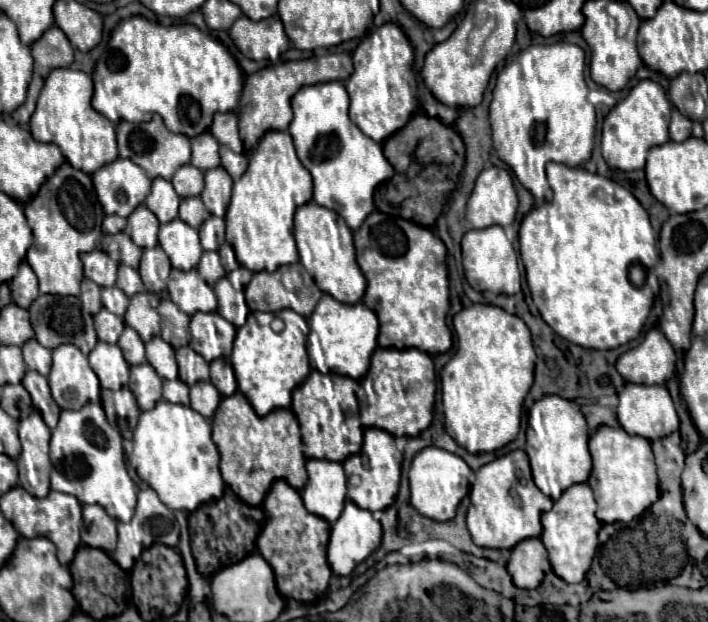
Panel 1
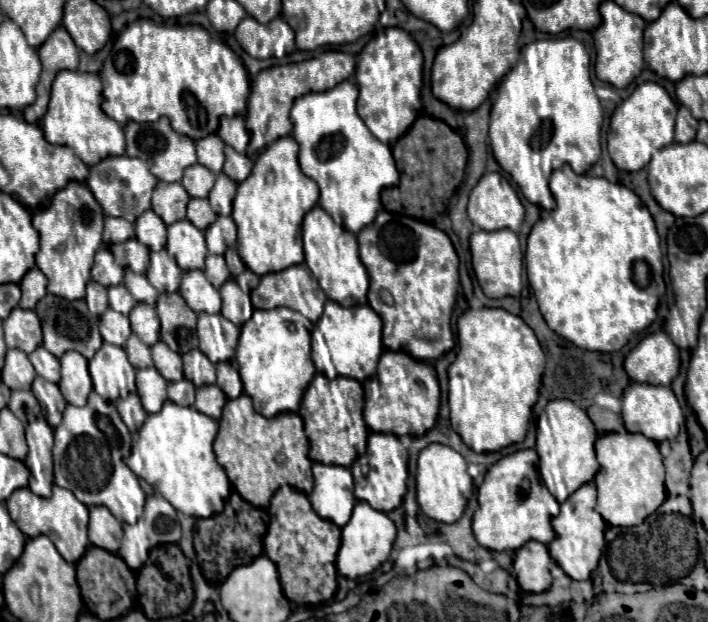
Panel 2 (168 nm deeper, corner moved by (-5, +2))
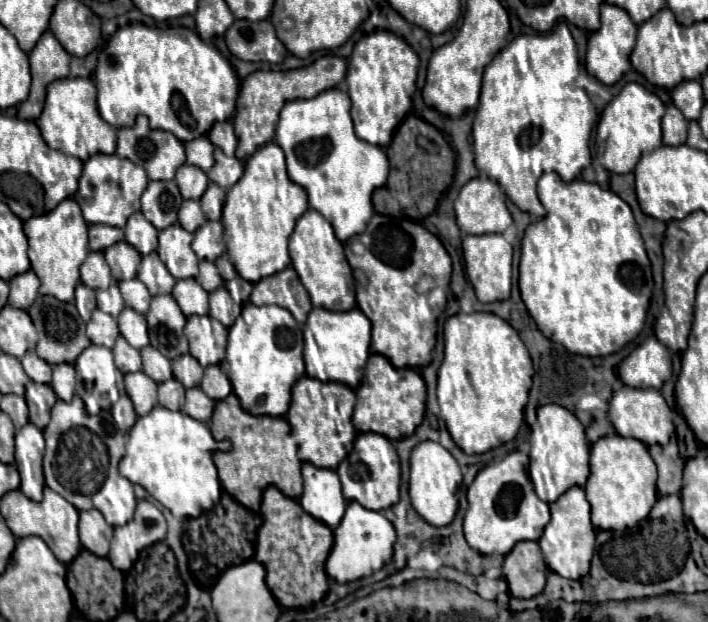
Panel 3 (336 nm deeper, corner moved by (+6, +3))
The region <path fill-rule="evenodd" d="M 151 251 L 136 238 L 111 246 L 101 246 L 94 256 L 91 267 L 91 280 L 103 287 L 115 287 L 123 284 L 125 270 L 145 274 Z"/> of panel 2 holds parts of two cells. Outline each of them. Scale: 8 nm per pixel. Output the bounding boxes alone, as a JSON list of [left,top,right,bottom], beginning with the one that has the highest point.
[[109,238,151,274],[91,246,125,288]]

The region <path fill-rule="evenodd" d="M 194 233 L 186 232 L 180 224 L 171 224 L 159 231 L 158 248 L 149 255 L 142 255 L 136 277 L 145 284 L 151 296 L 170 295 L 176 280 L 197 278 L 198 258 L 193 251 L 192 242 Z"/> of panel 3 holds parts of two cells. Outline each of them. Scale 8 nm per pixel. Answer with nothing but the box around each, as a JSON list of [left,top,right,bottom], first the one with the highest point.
[[157,224,198,280],[136,251,176,296]]

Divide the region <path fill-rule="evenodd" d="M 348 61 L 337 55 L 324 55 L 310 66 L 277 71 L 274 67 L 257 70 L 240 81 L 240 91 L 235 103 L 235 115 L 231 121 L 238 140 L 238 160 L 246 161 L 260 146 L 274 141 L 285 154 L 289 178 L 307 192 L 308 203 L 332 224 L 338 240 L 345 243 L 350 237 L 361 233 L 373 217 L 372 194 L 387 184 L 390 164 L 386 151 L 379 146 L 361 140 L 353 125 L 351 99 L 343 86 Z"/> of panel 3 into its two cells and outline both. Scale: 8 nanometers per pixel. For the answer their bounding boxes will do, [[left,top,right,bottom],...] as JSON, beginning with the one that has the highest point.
[[231,55,348,161],[274,85,390,243]]

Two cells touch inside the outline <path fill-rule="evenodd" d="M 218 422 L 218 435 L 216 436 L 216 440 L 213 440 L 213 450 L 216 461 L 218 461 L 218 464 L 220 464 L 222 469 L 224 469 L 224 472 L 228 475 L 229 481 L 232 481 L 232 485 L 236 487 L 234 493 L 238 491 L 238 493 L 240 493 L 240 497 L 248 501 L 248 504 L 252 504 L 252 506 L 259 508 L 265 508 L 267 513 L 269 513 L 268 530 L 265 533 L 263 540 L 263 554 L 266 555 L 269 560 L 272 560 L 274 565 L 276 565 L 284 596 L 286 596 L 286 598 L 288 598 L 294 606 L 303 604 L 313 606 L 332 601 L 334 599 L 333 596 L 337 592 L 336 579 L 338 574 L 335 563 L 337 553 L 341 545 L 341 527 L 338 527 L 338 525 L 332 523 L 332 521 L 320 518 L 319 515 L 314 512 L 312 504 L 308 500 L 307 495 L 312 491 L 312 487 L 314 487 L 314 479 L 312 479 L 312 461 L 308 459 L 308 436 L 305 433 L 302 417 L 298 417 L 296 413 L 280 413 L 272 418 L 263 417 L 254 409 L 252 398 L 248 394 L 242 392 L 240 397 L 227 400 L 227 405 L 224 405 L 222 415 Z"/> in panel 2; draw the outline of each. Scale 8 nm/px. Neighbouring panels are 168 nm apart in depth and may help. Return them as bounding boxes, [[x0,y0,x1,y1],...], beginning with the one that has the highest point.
[[213,392,313,508],[263,485,341,605]]

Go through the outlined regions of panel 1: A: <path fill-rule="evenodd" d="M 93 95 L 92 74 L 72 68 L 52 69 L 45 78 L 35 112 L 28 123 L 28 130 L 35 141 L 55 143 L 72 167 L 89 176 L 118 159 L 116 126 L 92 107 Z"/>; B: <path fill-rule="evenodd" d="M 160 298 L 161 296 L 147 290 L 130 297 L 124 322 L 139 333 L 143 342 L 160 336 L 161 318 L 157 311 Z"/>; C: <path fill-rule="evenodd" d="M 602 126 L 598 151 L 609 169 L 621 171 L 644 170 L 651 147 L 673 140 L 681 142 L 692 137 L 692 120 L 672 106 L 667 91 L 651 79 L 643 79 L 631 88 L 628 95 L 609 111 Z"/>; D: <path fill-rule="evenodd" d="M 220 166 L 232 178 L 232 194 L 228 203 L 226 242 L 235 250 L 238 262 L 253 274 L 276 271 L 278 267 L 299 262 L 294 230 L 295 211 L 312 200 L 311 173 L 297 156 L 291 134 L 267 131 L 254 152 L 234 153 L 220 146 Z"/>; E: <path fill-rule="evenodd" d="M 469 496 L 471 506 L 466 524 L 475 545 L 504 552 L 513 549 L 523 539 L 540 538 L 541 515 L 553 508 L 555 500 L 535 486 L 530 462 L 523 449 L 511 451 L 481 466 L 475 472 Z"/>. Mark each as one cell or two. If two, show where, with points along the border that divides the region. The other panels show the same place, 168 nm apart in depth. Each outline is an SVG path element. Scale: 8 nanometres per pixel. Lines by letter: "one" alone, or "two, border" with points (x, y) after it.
A: one
B: one
C: two, border (672, 106), (667, 129), (670, 139)
D: two, border (249, 155), (246, 168), (232, 182)
E: one

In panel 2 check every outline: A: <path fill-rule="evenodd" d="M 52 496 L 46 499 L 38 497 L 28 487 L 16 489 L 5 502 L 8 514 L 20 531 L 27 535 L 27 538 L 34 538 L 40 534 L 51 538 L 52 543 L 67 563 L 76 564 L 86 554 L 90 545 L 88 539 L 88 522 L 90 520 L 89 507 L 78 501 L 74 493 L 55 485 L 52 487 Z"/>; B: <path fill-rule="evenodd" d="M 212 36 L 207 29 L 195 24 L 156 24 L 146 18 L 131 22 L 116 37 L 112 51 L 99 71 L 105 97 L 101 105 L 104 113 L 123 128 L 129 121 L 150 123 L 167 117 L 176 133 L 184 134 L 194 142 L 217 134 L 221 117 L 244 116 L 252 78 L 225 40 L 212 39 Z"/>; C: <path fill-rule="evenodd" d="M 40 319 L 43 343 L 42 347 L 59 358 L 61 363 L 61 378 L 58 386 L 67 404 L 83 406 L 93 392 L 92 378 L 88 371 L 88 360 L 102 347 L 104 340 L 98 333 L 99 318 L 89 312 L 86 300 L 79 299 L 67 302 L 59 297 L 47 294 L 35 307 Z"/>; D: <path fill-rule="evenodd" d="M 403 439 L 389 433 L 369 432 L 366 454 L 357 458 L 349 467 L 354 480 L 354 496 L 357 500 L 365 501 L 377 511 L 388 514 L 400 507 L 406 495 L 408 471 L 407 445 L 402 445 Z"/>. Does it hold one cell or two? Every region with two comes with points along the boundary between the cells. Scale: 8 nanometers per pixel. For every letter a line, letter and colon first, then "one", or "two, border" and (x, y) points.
A: one
B: one
C: two, border (59, 358), (68, 350), (76, 350), (87, 360)
D: one

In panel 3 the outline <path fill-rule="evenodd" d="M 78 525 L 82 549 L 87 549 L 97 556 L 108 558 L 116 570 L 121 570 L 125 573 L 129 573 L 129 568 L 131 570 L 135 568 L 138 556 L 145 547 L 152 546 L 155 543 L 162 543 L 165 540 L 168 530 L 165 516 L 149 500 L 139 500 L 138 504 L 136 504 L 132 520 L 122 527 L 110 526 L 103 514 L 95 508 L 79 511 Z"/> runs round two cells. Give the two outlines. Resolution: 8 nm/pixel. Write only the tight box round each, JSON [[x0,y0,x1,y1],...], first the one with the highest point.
[[106,500,167,573],[78,508,114,557]]

